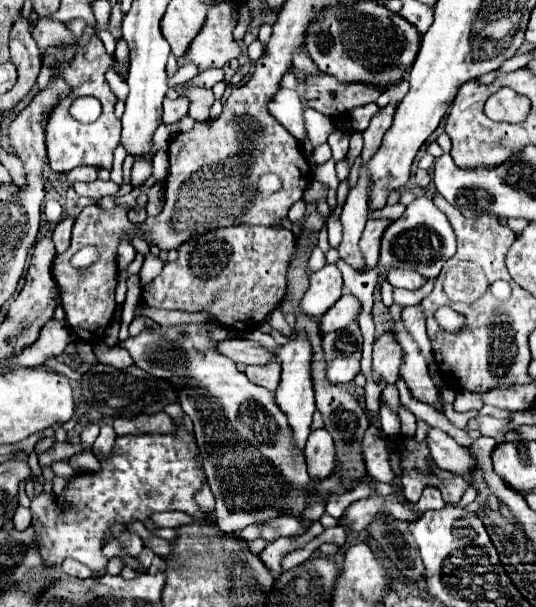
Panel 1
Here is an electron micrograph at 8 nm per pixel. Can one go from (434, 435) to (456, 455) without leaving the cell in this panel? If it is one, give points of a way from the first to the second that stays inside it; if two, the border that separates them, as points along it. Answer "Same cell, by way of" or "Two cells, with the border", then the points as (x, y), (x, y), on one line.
Same cell, by way of (446, 444)

